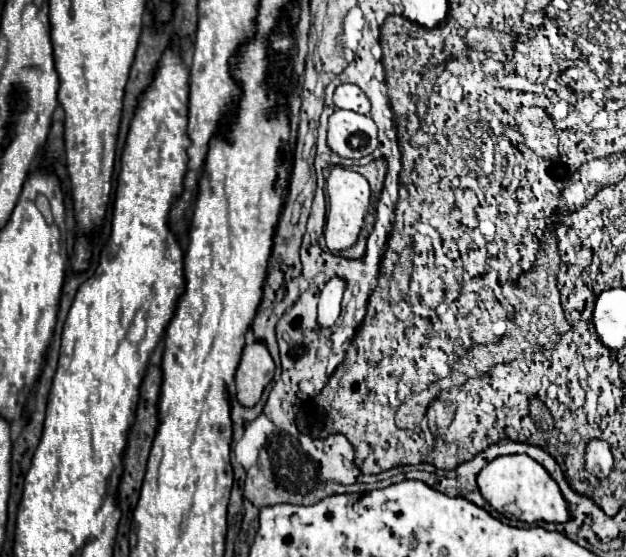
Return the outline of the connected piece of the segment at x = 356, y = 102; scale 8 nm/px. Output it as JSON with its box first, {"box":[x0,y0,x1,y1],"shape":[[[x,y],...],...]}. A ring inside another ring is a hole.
{"box":[333,84,369,114],"shape":[[[341,84],[333,94],[333,102],[337,108],[353,110],[359,114],[369,114],[369,98],[355,84]]]}

